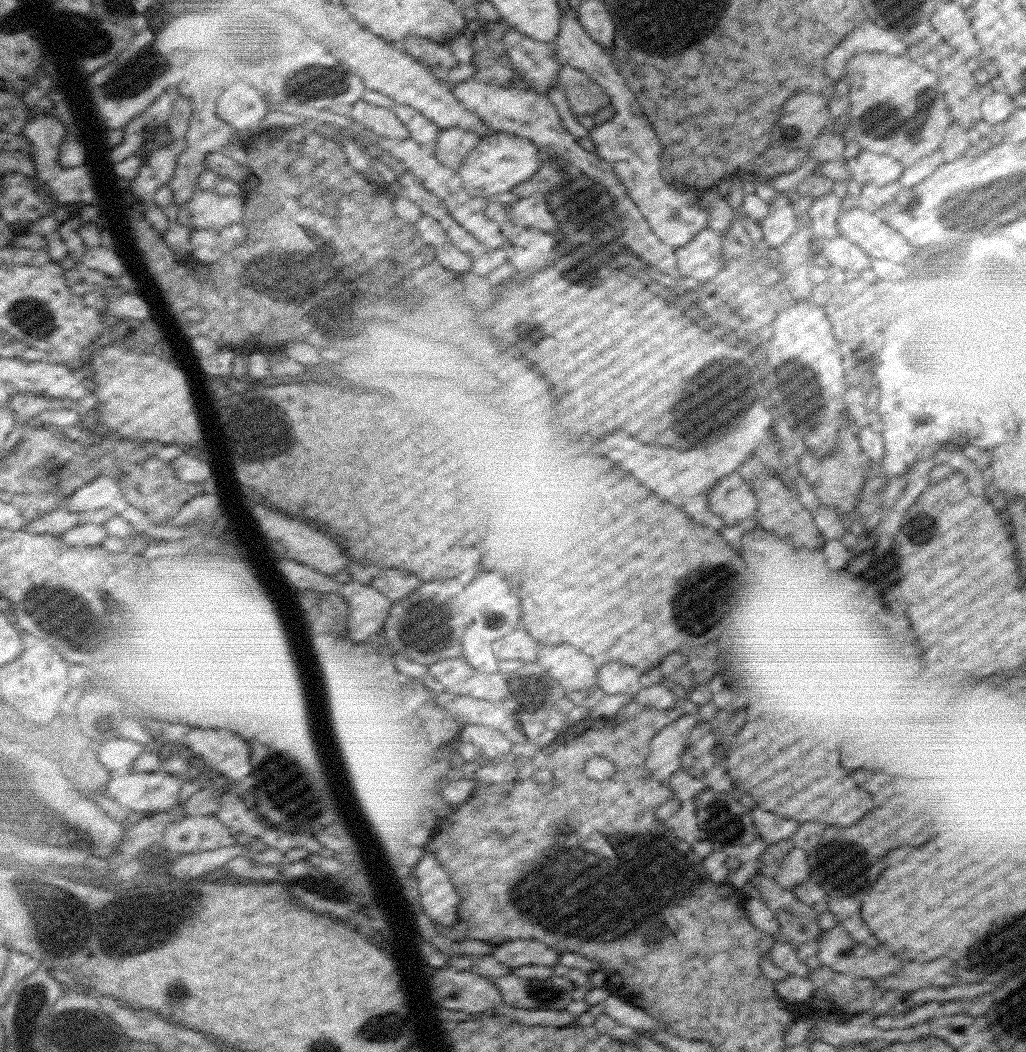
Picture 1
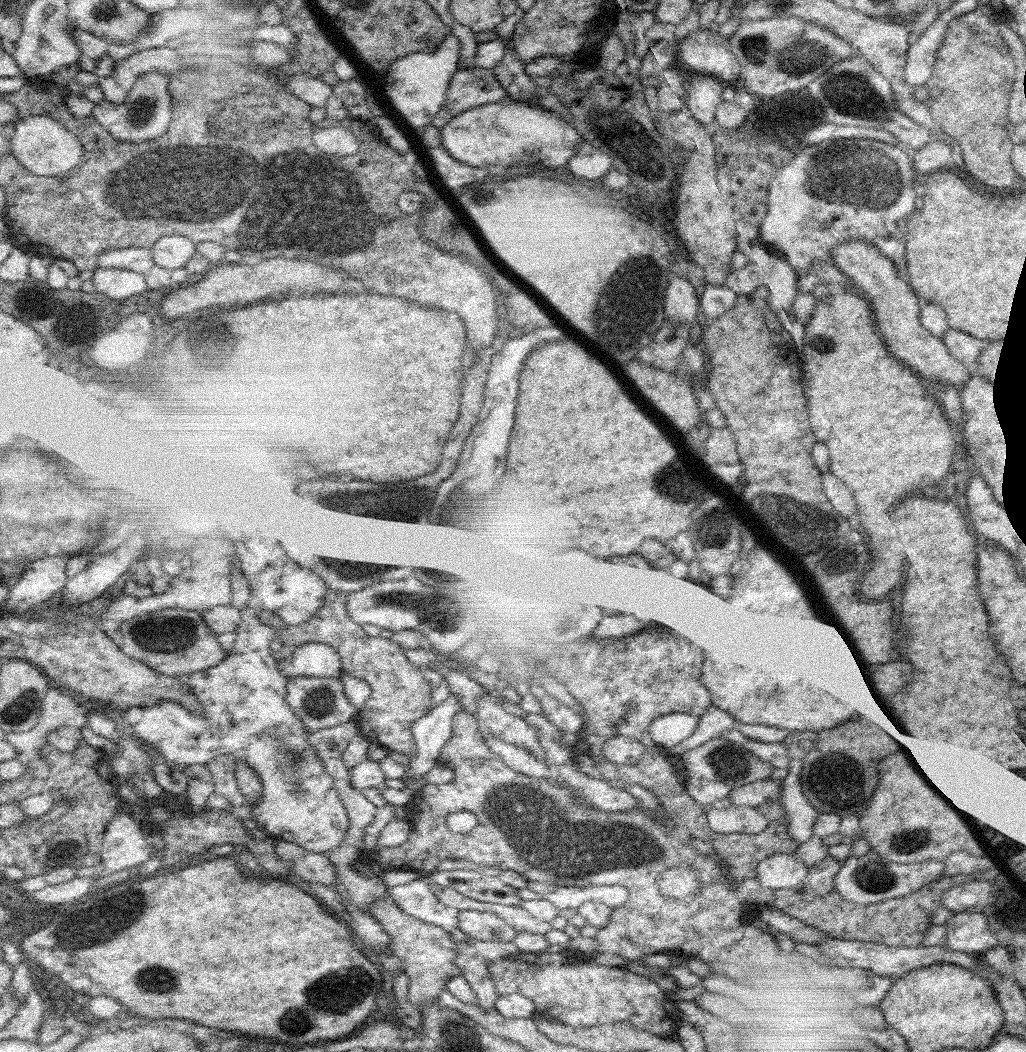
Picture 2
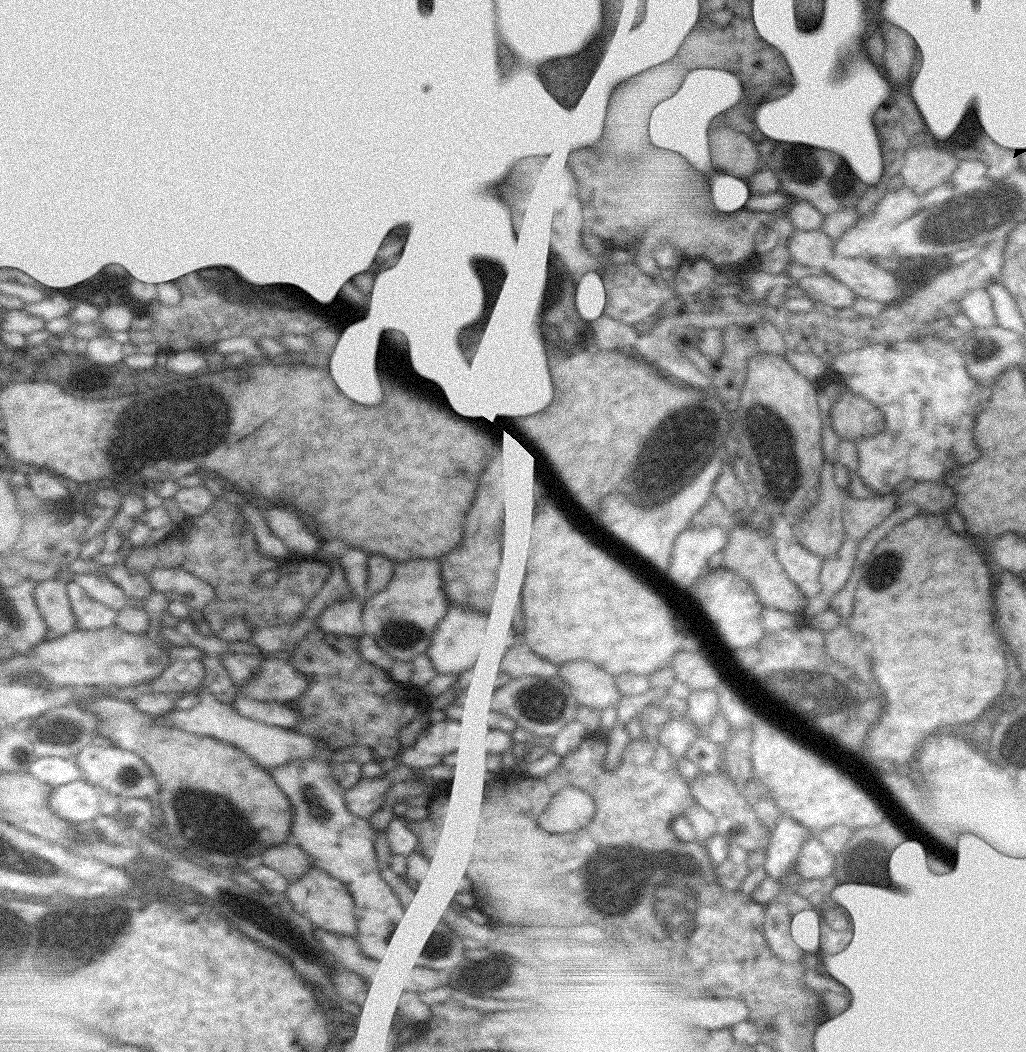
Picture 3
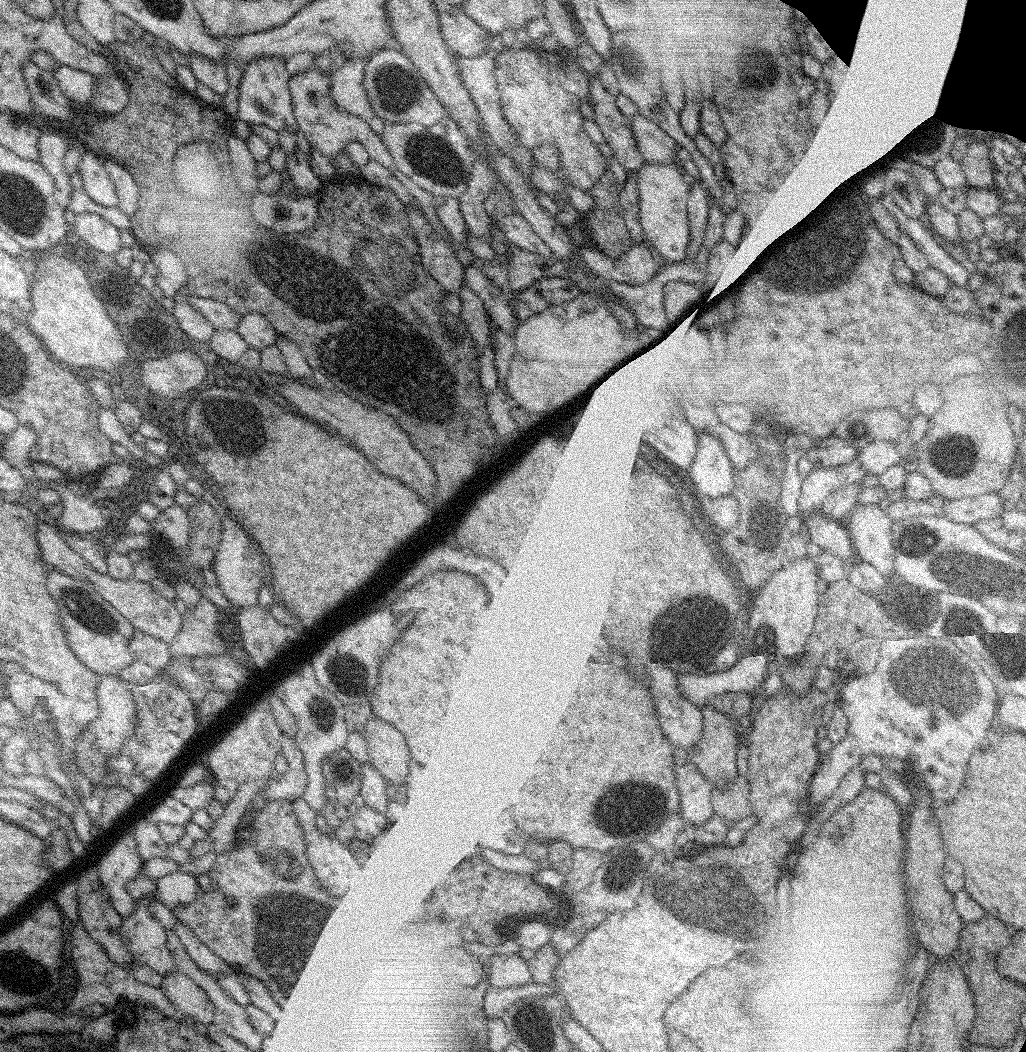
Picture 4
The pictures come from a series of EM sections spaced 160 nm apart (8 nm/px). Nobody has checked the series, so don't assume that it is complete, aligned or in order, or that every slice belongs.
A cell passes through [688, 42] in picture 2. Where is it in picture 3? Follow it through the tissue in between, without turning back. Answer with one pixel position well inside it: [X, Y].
[864, 278]

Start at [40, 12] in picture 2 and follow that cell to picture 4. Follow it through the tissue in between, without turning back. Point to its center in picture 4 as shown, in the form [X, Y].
[265, 92]

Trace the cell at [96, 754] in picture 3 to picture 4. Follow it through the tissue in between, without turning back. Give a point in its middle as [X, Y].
[72, 702]

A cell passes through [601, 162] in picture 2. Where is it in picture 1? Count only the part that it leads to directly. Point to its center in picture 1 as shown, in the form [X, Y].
[628, 141]

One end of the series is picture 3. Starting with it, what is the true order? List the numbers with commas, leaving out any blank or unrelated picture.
3, 1, 4, 2

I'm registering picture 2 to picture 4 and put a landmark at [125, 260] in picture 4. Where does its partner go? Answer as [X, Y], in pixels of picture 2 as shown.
[31, 268]

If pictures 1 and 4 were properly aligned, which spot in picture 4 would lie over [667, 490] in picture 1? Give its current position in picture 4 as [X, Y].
[640, 699]

